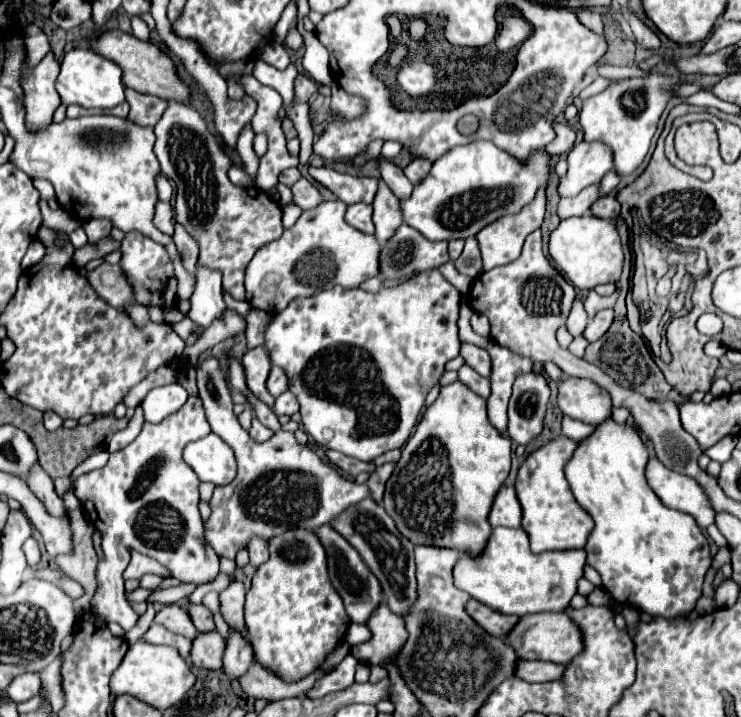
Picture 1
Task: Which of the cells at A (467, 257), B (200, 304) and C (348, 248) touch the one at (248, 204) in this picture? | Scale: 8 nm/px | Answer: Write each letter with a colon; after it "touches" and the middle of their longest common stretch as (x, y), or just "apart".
A: apart
B: touches (214, 268)
C: touches (251, 259)

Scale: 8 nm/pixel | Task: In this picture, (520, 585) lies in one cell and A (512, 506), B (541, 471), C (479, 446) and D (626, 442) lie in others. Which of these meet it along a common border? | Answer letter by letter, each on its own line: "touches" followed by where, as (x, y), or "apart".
A: touches (507, 527)
B: touches (545, 551)
C: touches (481, 550)
D: touches (586, 555)

